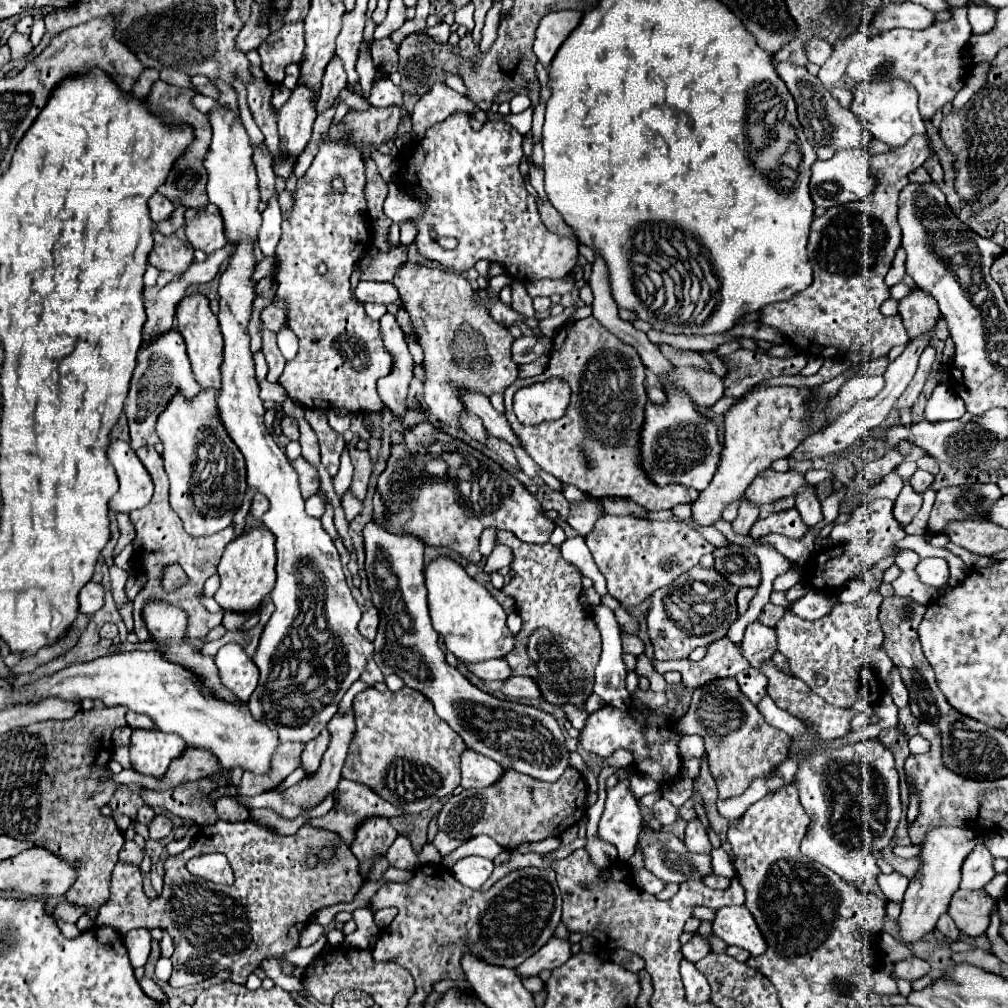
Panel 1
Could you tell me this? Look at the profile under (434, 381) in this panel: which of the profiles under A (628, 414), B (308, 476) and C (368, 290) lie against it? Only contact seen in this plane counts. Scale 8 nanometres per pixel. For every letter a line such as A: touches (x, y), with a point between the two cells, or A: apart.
A: touches (509, 385)
B: apart
C: touches (398, 292)

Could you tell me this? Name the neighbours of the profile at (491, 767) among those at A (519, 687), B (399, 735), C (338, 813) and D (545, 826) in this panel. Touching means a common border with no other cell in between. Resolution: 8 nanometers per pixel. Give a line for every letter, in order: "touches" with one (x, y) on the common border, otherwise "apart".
A: apart
B: touches (459, 766)
C: apart
D: touches (486, 786)

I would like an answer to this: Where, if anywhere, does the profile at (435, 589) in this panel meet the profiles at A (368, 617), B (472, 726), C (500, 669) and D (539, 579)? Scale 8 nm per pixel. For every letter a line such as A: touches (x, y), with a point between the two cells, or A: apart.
A: apart
B: touches (427, 605)
C: touches (481, 660)
D: touches (512, 647)

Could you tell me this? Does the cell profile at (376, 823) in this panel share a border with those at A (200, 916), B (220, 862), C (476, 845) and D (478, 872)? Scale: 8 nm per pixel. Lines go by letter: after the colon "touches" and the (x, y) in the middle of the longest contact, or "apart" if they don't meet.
A: touches (358, 862)
B: apart
C: apart
D: apart

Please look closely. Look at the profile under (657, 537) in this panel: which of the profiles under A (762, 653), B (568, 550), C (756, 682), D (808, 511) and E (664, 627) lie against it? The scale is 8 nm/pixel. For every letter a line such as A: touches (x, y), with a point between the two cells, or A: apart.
A: apart
B: touches (596, 565)
C: apart
D: apart
E: touches (673, 580)

